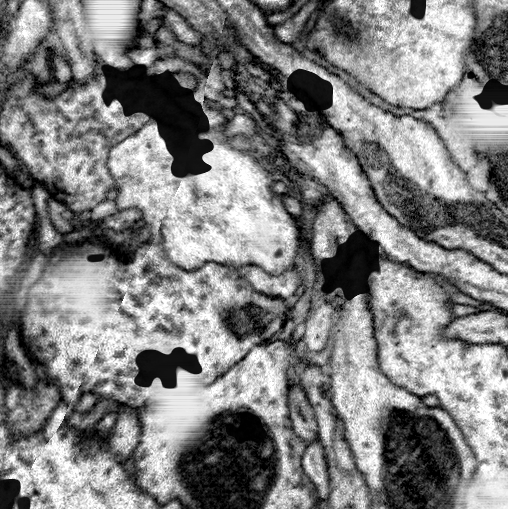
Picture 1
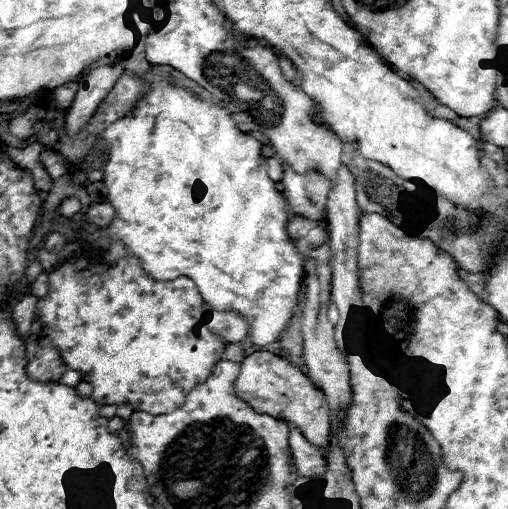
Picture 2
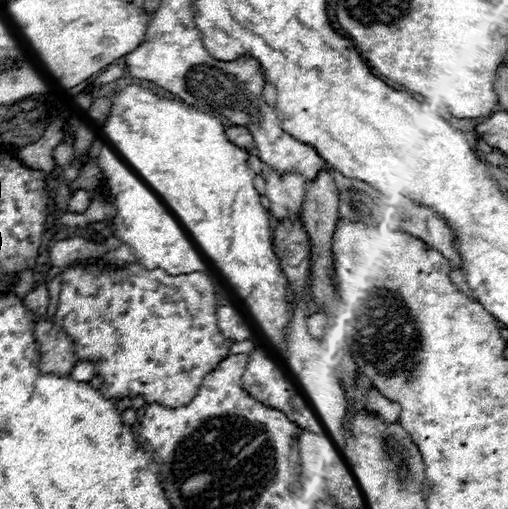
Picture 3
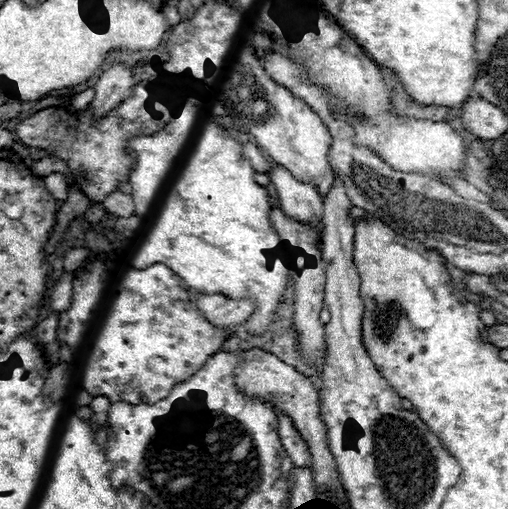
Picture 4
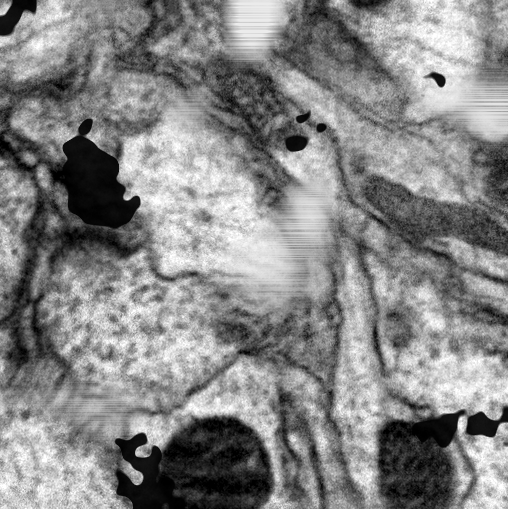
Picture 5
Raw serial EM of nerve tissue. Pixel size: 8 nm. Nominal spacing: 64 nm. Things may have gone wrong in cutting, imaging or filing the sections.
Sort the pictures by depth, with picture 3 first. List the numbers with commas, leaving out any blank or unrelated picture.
3, 2, 4, 5, 1

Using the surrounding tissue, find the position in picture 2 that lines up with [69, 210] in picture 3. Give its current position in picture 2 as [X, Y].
[58, 214]

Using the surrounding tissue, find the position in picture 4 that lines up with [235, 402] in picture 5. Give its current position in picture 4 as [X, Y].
[221, 397]

